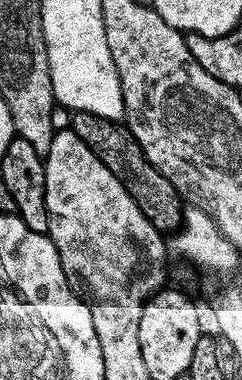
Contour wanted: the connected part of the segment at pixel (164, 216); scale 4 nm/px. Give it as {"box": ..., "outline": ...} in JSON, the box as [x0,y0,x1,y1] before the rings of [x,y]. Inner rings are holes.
{"box":[70,111,183,235],"outline":[[[78,111],[70,118],[70,128],[76,135],[80,135],[80,139],[84,139],[92,155],[96,155],[96,159],[100,159],[100,163],[104,163],[104,167],[108,167],[108,171],[112,171],[112,175],[116,175],[116,179],[125,184],[128,195],[136,203],[136,207],[140,207],[144,219],[148,219],[152,227],[170,235],[183,224],[182,194],[178,193],[171,181],[146,158],[140,143],[131,135],[125,124],[97,117],[88,111]]]}

